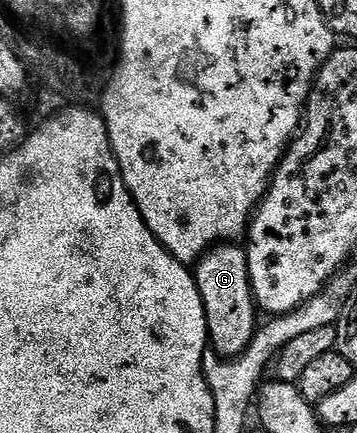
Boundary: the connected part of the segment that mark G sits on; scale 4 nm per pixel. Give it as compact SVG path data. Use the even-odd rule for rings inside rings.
M227 241L211 247L193 268L194 280L204 301L209 346L224 359L232 359L242 354L260 326L260 312L251 291L246 253L241 246L234 246L238 245Z

